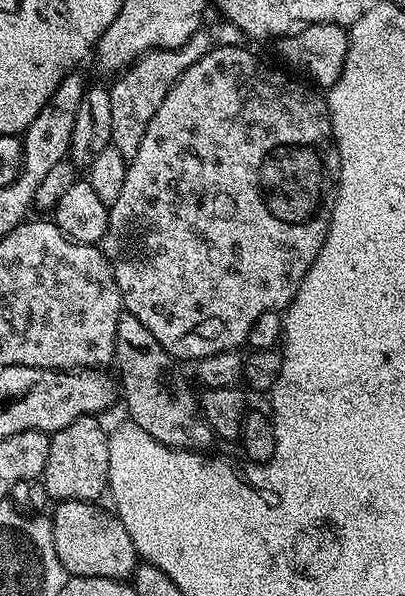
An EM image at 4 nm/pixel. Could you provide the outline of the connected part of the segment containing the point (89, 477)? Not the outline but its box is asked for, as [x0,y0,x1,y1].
[40,419,108,508]

